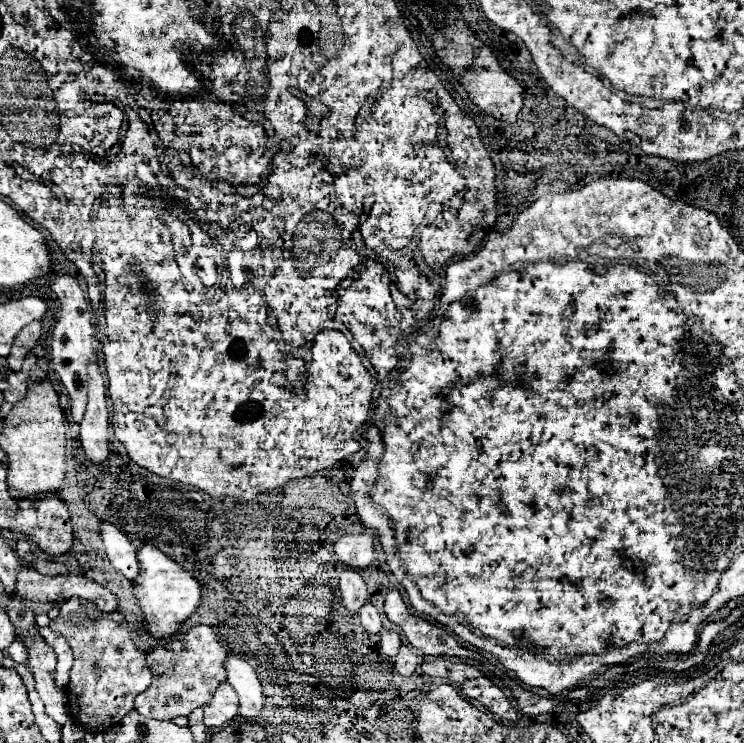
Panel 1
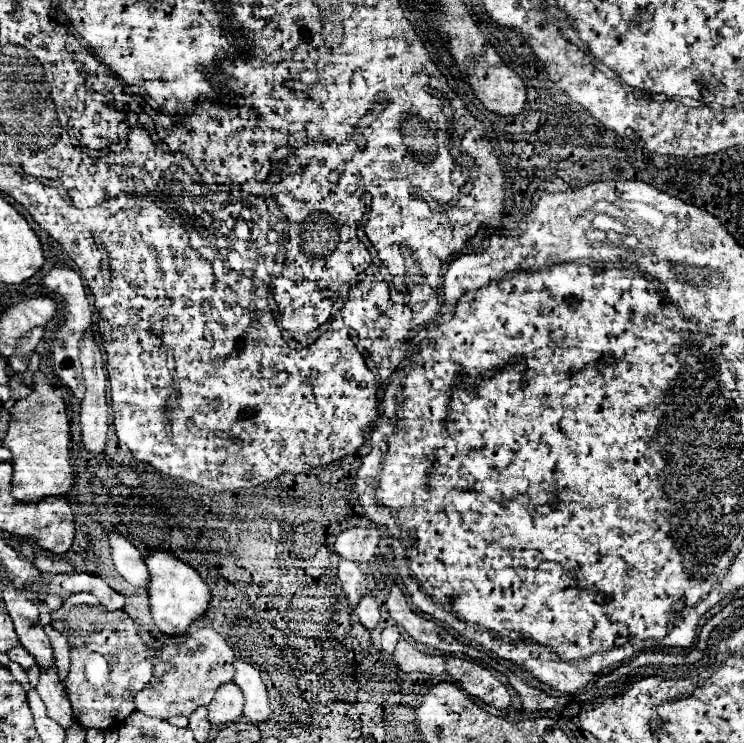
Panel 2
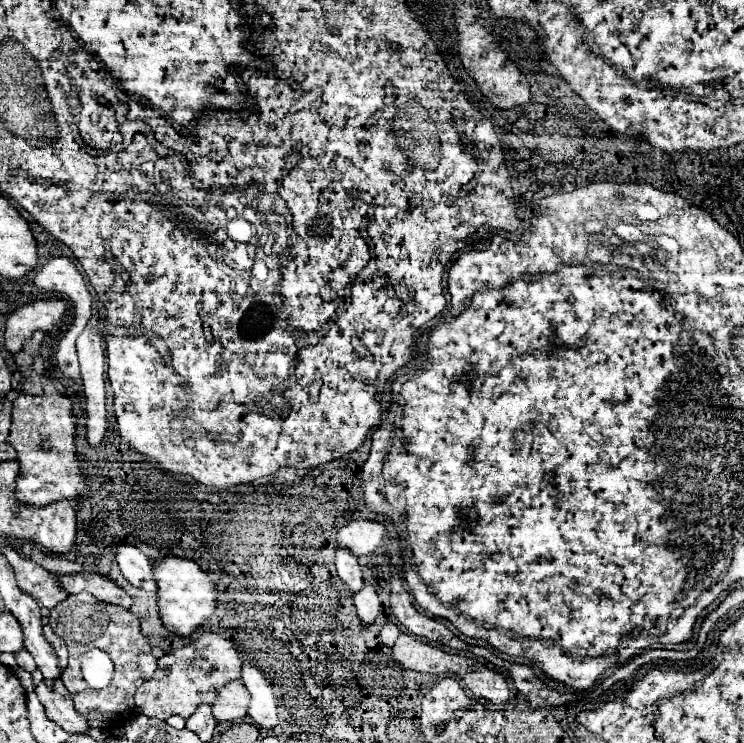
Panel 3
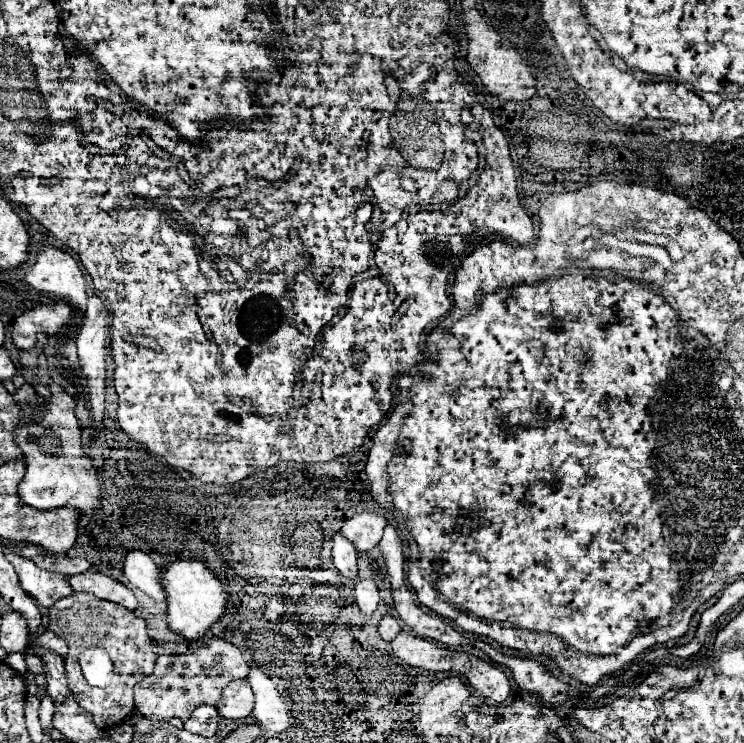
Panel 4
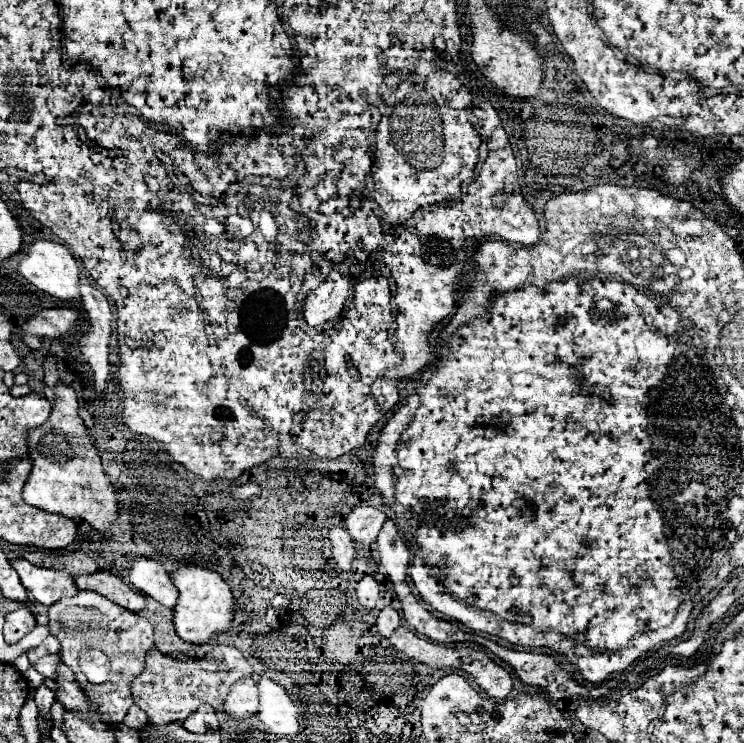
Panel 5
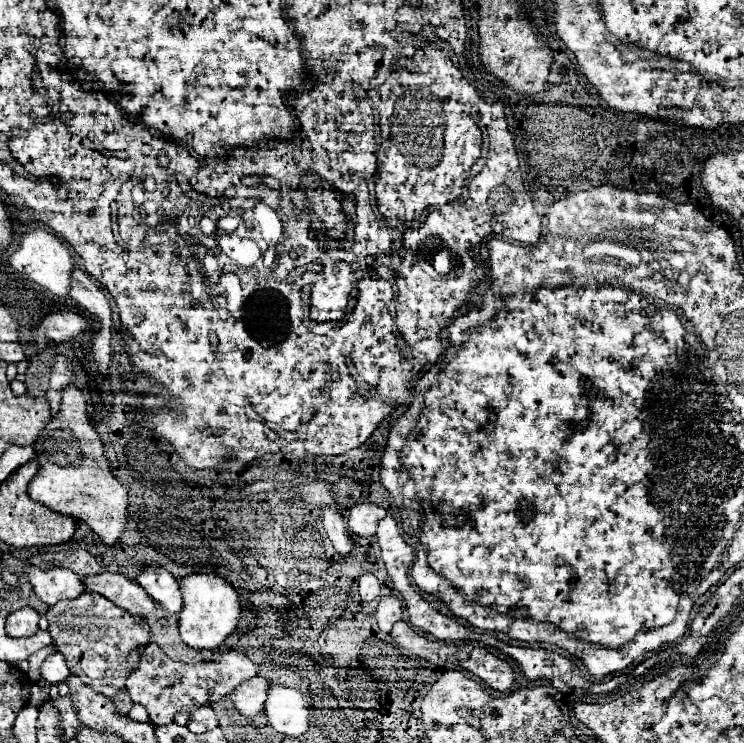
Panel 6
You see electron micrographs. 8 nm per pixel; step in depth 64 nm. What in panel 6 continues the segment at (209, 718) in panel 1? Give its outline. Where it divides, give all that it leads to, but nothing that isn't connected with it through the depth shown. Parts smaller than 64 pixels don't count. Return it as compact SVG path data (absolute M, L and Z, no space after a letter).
M254 676L252 680L246 680L244 684L240 684L240 688L236 688L230 694L234 706L248 718L254 718L264 710L266 698L268 698L268 680L262 676Z

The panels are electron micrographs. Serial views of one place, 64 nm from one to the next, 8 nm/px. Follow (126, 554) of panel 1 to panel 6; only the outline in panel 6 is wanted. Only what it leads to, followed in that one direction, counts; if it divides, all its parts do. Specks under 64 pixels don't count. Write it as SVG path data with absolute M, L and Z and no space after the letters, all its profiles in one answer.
M152 566L144 572L140 572L136 576L136 582L148 592L150 598L154 598L158 604L162 604L168 612L172 614L180 614L184 608L184 600L182 600L182 590L178 580L160 566Z

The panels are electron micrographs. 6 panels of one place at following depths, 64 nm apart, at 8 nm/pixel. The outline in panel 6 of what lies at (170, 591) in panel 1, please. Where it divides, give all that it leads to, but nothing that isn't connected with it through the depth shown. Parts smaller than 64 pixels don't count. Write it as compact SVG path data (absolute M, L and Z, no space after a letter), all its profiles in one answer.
M192 574L180 580L184 608L180 612L178 628L182 640L202 652L216 652L226 638L236 630L240 620L240 594L234 586L216 574Z

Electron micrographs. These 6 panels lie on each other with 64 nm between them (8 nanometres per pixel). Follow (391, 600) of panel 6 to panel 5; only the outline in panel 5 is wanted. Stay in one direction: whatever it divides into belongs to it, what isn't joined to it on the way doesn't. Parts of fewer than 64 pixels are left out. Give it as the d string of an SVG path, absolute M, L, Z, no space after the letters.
M384 606L376 618L376 626L384 638L390 638L394 628L400 626L400 612L394 606Z

